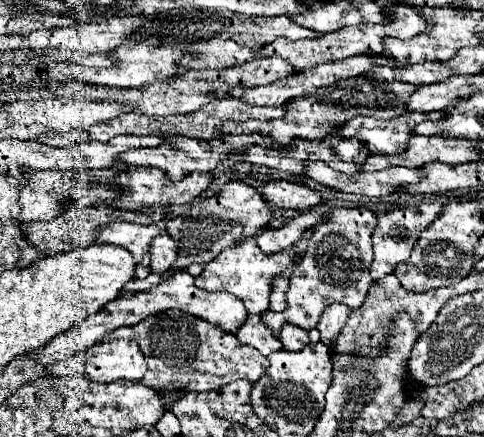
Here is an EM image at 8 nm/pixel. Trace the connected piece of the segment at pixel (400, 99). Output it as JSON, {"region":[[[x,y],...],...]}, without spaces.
{"region":[[[350,77],[344,81],[338,81],[328,87],[320,87],[314,95],[294,97],[286,101],[282,107],[286,109],[286,115],[276,119],[270,131],[270,137],[280,143],[288,145],[292,139],[322,139],[326,135],[334,135],[334,127],[340,123],[346,123],[352,117],[366,115],[374,119],[394,119],[406,111],[406,99],[416,87],[410,87],[408,83],[392,81],[384,83],[372,77]]]}

